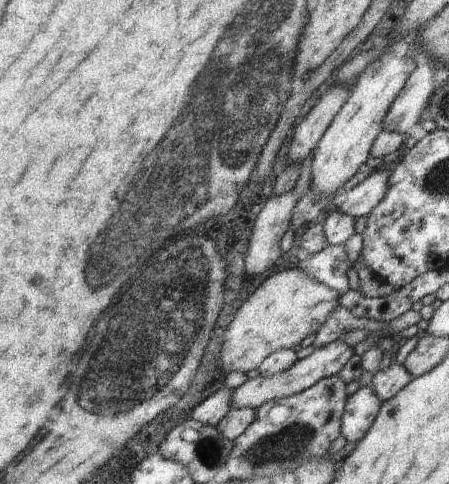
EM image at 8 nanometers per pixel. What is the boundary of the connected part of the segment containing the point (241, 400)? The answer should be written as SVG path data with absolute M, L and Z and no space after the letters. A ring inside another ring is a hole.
M339 336L335 341L314 349L307 357L299 359L291 369L279 375L270 378L258 375L256 378L247 380L233 393L233 408L253 407L258 410L264 403L297 395L323 379L339 375L339 371L354 354L353 347L344 343L343 338L344 336Z

